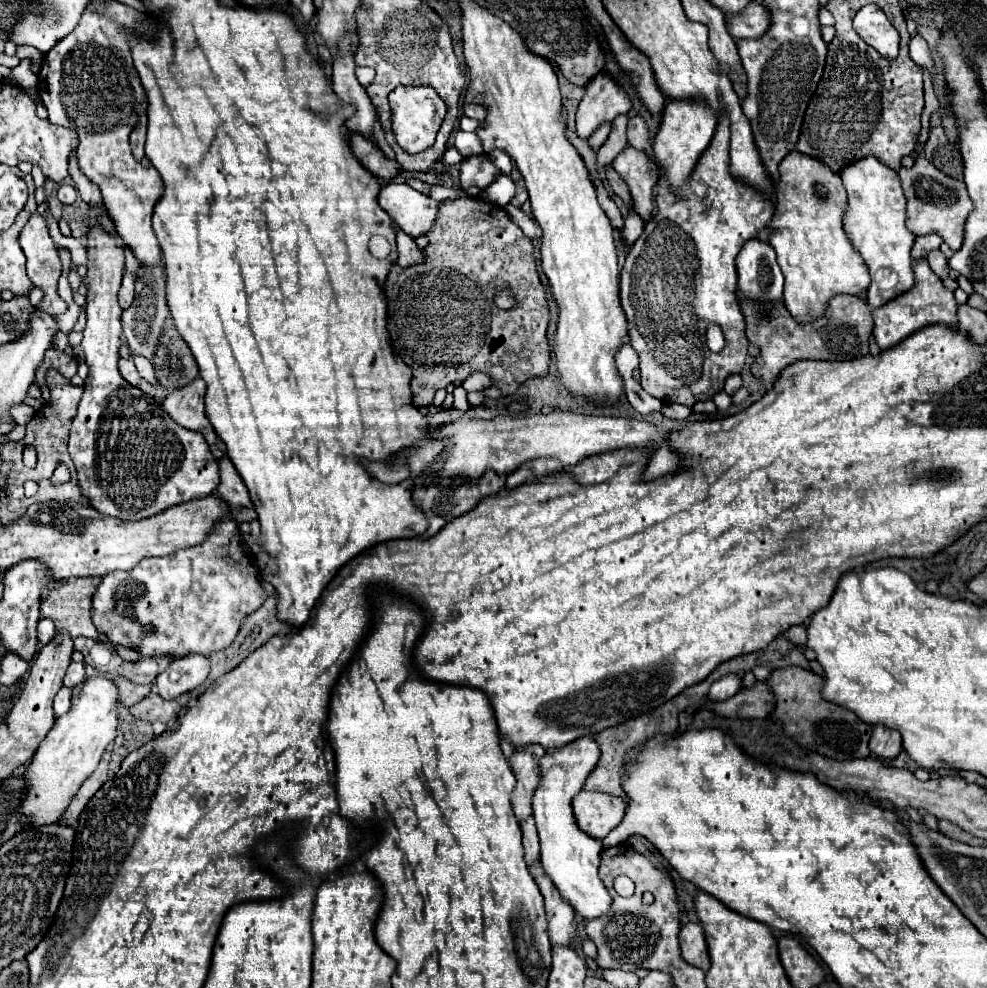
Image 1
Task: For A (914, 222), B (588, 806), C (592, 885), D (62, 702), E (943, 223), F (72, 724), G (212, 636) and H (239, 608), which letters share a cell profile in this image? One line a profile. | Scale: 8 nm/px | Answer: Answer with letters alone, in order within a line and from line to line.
A E
B
C
D
F
G H

